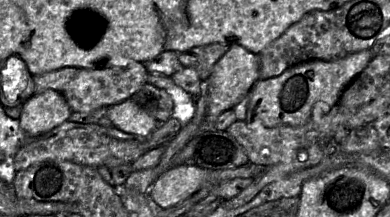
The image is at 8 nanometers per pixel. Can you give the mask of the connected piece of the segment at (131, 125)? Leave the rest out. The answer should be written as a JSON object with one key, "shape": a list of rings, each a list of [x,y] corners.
{"shape":[[[130,98],[109,106],[106,112],[113,127],[137,138],[147,138],[159,123]]]}

